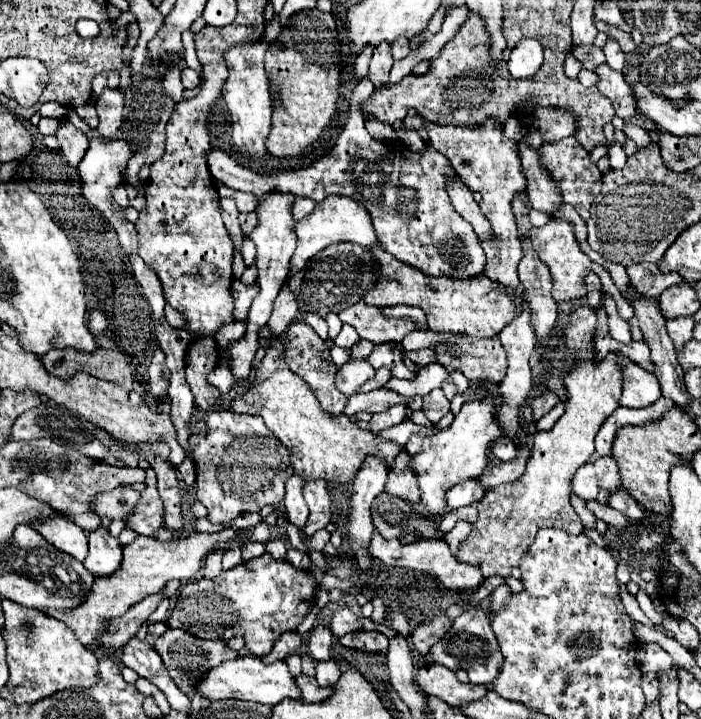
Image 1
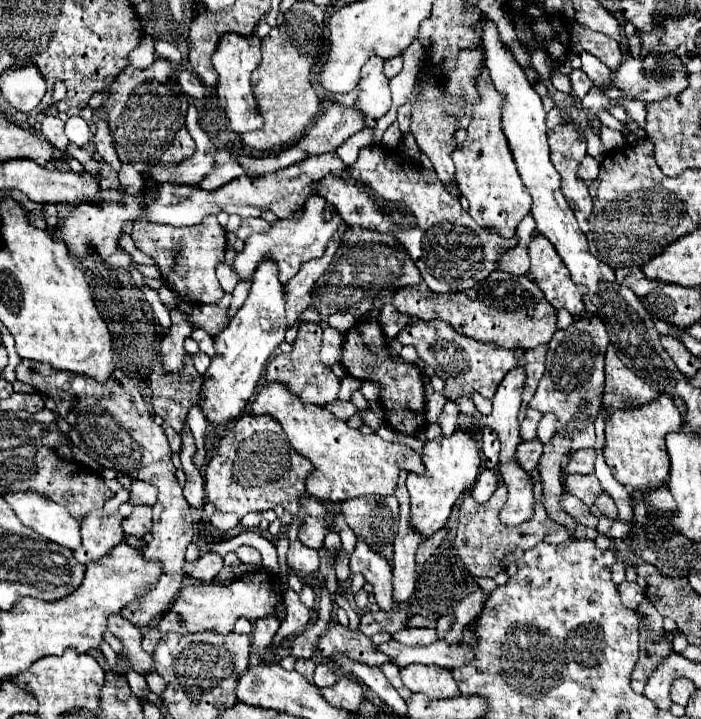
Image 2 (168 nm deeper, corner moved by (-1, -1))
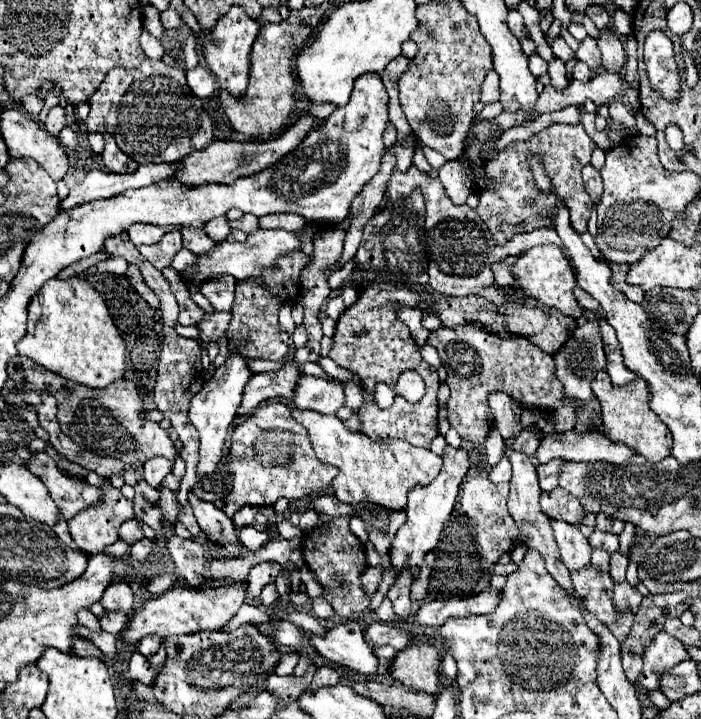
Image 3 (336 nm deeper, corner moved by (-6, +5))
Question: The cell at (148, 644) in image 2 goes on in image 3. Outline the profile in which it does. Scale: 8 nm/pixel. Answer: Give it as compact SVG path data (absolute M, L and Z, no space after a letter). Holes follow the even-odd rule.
M146 636L140 644L138 644L138 652L142 654L142 656L152 656L152 654L156 654L158 652L158 648L160 648L160 638L158 636Z

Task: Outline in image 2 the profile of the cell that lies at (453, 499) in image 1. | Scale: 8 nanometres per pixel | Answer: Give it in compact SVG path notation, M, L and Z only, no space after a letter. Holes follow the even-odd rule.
M485 468L485 470L479 474L475 486L469 490L469 496L471 496L475 502L483 504L483 502L487 502L487 500L491 498L491 494L493 494L495 488L497 488L497 484L499 484L499 482L497 482L497 478L495 478L495 472Z

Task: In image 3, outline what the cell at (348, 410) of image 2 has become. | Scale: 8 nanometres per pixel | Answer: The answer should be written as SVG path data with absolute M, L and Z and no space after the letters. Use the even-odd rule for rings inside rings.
M302 374L294 390L294 406L300 410L312 410L320 414L336 414L344 404L342 384L326 382L326 378Z

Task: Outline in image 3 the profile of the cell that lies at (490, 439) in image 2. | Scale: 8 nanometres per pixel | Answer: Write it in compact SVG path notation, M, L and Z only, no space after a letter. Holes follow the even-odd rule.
M492 428L492 432L486 438L486 458L488 458L488 464L490 466L498 464L502 452L504 452L504 440L502 440L500 432L496 428Z

